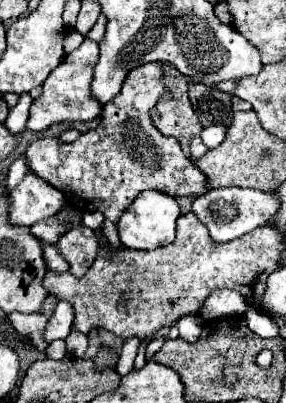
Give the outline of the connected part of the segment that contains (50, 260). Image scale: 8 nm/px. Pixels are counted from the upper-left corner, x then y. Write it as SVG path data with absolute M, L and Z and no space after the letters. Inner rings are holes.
M44 245L44 263L48 267L48 271L56 271L56 273L64 273L70 269L70 263L62 257L62 253L56 249L56 245Z

